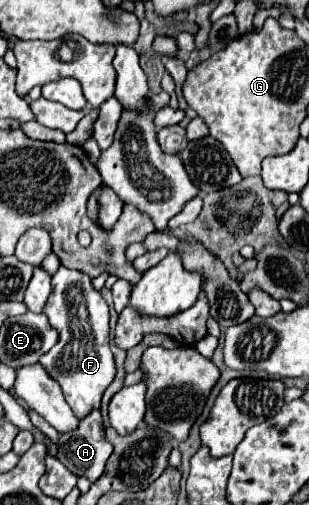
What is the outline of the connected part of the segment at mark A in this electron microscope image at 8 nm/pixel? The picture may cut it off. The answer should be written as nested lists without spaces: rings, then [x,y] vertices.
[[[99,411],[87,415],[75,433],[61,435],[57,459],[77,477],[89,479],[95,483],[105,469],[113,445],[107,441],[103,431],[103,417]]]

